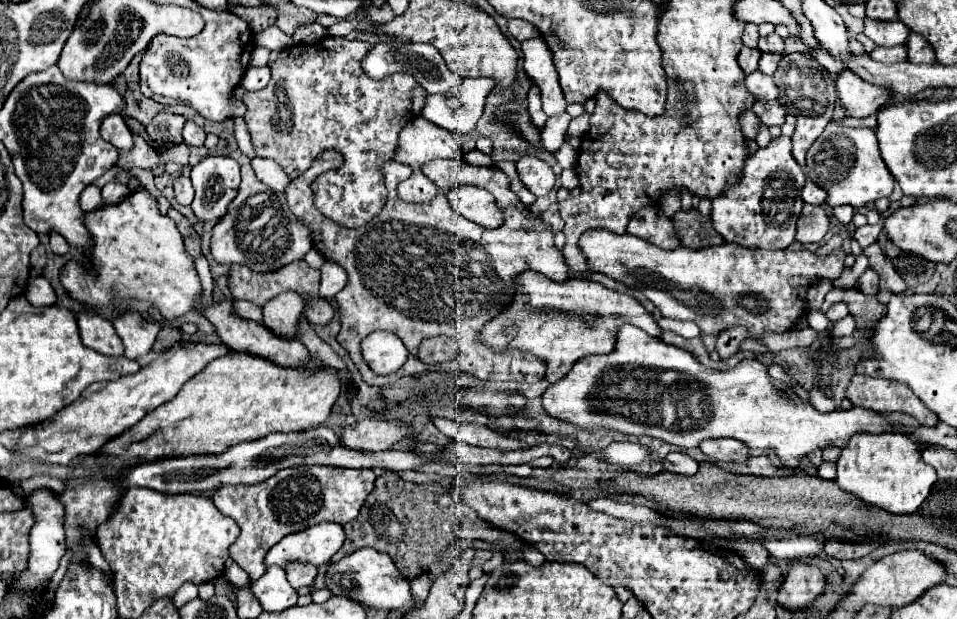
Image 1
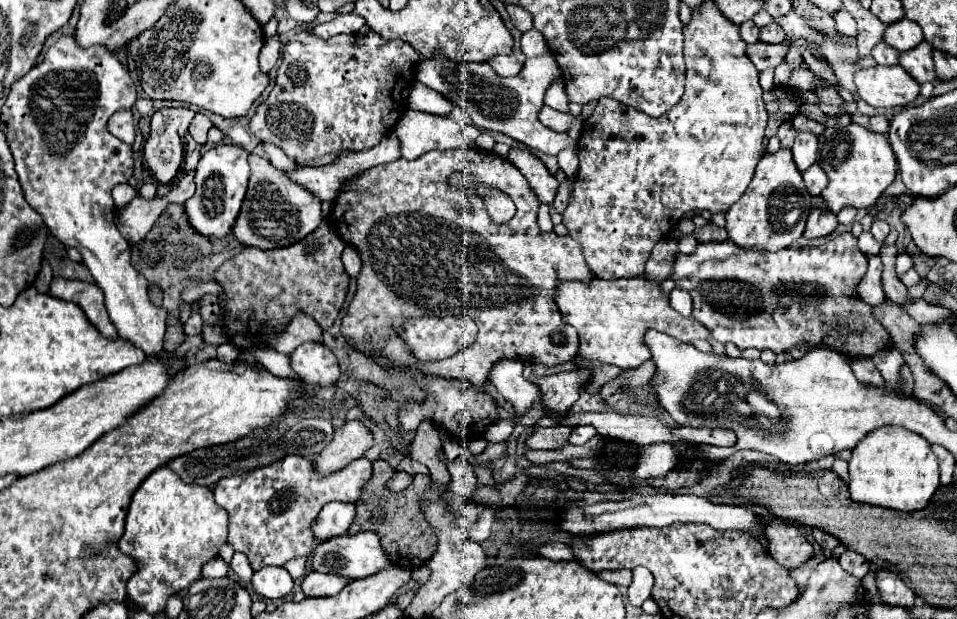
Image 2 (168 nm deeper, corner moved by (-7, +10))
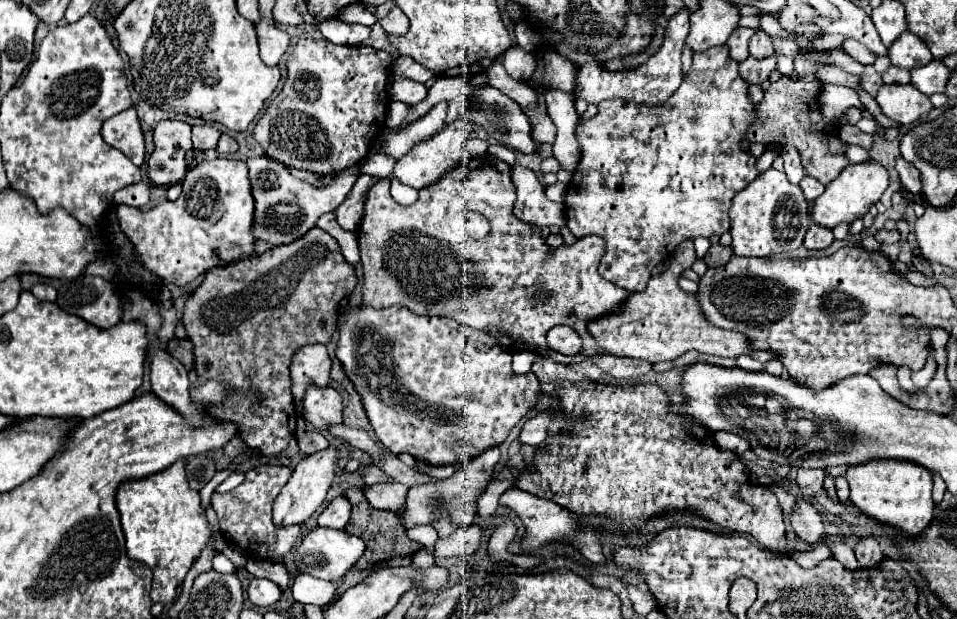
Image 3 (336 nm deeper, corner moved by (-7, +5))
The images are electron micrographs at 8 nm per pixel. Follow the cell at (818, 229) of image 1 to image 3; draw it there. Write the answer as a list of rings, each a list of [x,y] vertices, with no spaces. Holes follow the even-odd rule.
[[[815,223],[809,227],[809,231],[807,231],[807,235],[805,235],[805,241],[803,241],[803,245],[805,245],[807,249],[827,249],[831,243],[833,243],[833,233],[831,233],[831,229],[817,227]]]

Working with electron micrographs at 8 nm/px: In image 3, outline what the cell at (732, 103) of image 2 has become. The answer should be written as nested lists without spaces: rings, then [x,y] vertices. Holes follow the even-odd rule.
[[[727,45],[711,47],[693,55],[691,71],[673,93],[671,103],[645,107],[643,103],[609,99],[599,103],[599,113],[593,119],[581,119],[575,127],[583,155],[565,195],[567,227],[575,237],[593,233],[605,237],[607,251],[601,259],[599,273],[607,281],[627,291],[643,291],[651,269],[671,257],[681,241],[729,231],[733,195],[743,191],[757,177],[757,159],[739,147],[747,127],[755,119],[755,105],[749,101],[749,85],[741,79],[737,67],[739,63],[729,57]]]

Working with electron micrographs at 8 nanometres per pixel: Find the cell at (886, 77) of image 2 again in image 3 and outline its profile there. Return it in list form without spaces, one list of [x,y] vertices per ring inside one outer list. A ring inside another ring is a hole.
[[[883,85],[877,103],[889,119],[901,125],[913,125],[933,109],[929,97],[921,95],[913,85]]]

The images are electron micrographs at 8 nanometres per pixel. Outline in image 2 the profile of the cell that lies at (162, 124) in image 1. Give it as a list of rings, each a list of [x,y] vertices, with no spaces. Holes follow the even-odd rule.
[[[161,108],[151,118],[151,136],[147,138],[147,142],[143,146],[143,156],[145,156],[145,162],[147,162],[147,166],[151,170],[151,174],[161,184],[169,184],[179,174],[179,168],[183,164],[181,138],[185,136],[193,116],[195,116],[195,112],[189,110],[189,108]]]

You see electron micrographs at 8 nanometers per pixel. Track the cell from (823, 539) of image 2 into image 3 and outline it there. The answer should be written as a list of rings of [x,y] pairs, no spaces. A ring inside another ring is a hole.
[[[797,499],[795,505],[793,505],[793,511],[791,511],[791,527],[793,531],[797,533],[797,537],[805,543],[825,543],[823,539],[823,517],[819,515],[819,511],[809,503],[809,501],[803,501],[803,499]]]

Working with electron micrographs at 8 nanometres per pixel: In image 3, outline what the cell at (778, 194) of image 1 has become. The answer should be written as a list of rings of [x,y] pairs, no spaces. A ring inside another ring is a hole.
[[[769,169],[751,181],[741,193],[731,201],[731,249],[735,255],[743,257],[769,257],[779,253],[789,253],[801,247],[803,237],[809,227],[809,211],[803,191],[791,185],[783,171]]]

